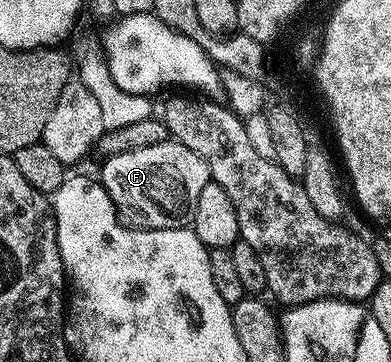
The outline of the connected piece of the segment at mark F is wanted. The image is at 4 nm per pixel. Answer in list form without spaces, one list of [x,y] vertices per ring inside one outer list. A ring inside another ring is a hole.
[[[168,138],[157,146],[142,150],[119,151],[102,161],[101,183],[115,204],[120,220],[137,228],[185,228],[195,219],[197,197],[204,186],[212,183],[209,166],[189,146]]]

